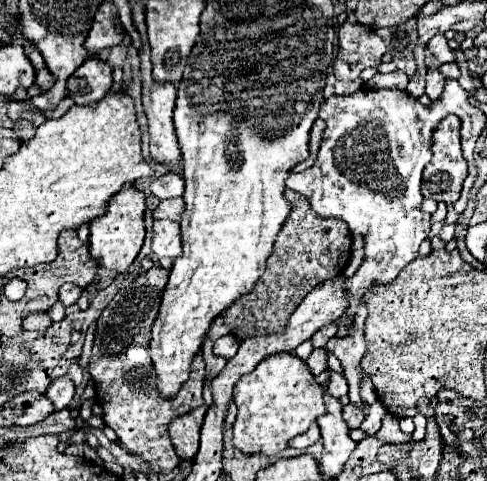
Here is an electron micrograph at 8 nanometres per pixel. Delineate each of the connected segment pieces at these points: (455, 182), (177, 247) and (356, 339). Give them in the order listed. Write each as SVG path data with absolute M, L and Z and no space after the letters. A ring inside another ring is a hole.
M450 115L438 123L438 127L434 129L432 139L430 139L430 149L432 149L432 159L430 159L430 165L426 165L424 175L422 175L422 195L426 199L444 201L446 205L454 205L460 197L462 181L468 175L468 165L466 165L466 159L460 149L460 121L458 121L458 117Z
M154 221L152 251L158 257L170 257L170 259L176 259L178 255L182 255L180 223L176 223L176 221Z
M362 302L355 317L352 333L340 339L340 341L330 339L328 345L326 345L326 351L334 351L336 357L340 359L342 367L344 367L344 377L346 377L348 387L350 387L350 391L348 391L350 403L360 407L364 415L368 415L368 405L360 397L360 385L362 385L362 377L364 377L364 369L362 369L360 361L362 361L362 357L366 353L364 327L367 315L366 304Z

